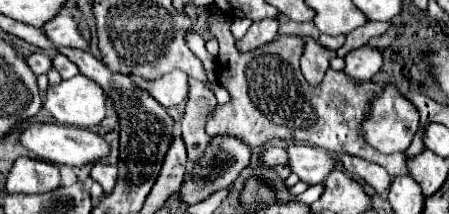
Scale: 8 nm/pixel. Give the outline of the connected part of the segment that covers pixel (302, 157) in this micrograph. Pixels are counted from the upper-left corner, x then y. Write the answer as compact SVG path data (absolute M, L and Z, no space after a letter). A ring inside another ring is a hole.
M289 145L287 155L289 155L287 165L291 167L291 171L297 173L303 183L309 185L321 183L335 165L327 151L311 145Z

